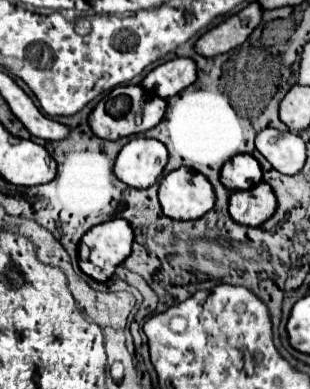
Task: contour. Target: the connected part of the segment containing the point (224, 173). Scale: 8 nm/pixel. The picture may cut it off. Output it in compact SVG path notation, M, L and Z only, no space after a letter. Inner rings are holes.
M236 155L220 171L220 183L230 191L242 191L262 181L262 169L252 155Z

